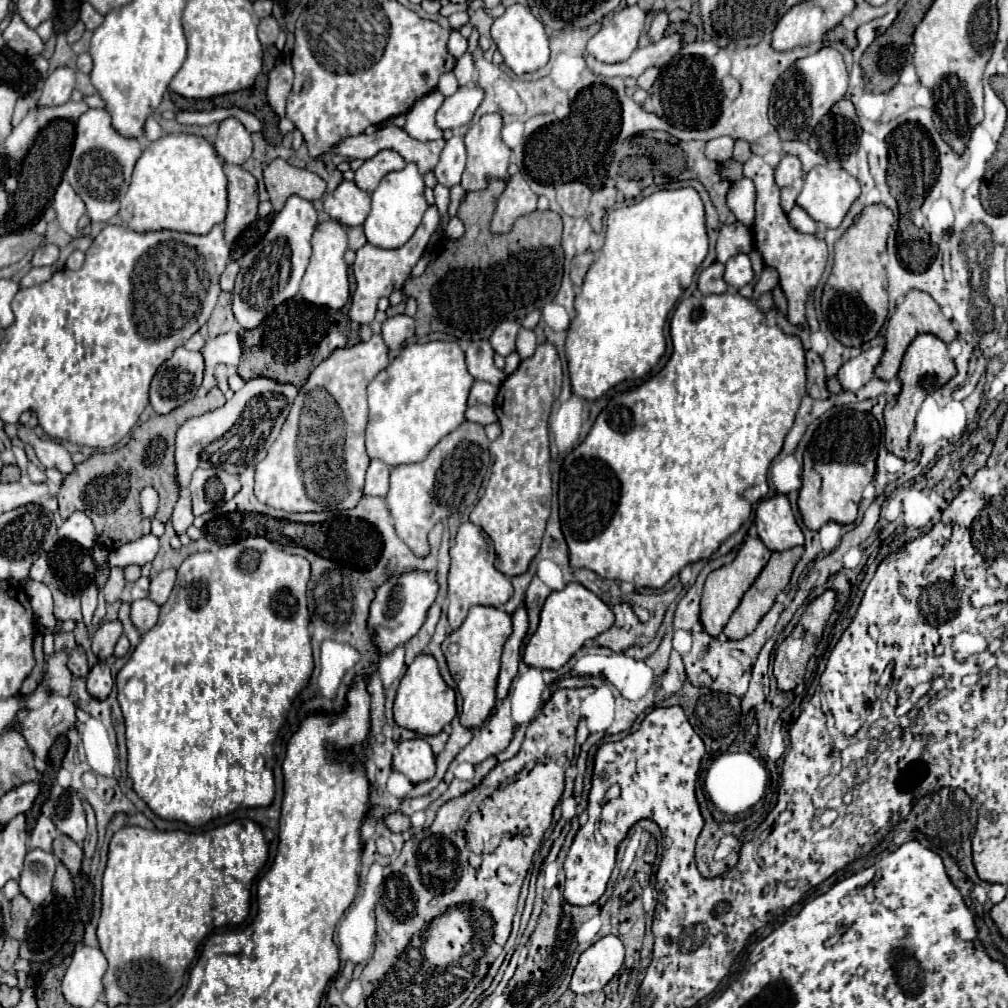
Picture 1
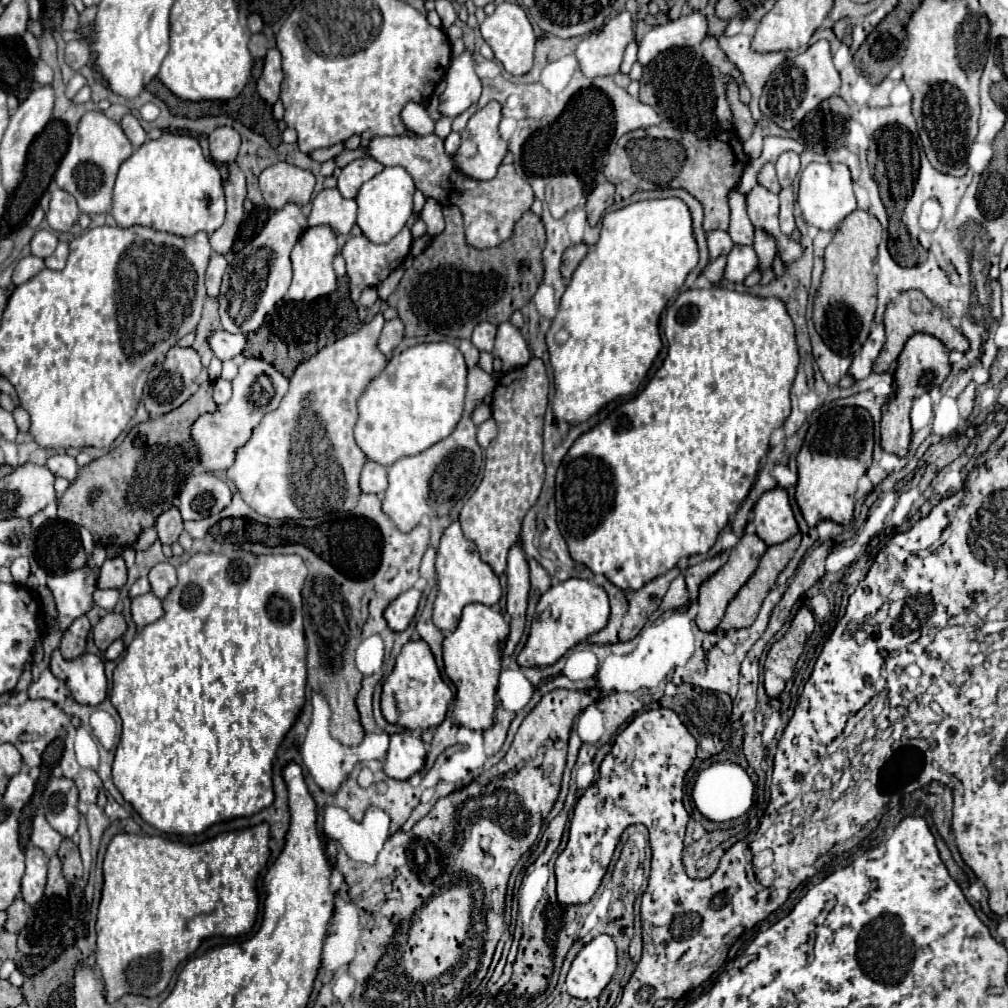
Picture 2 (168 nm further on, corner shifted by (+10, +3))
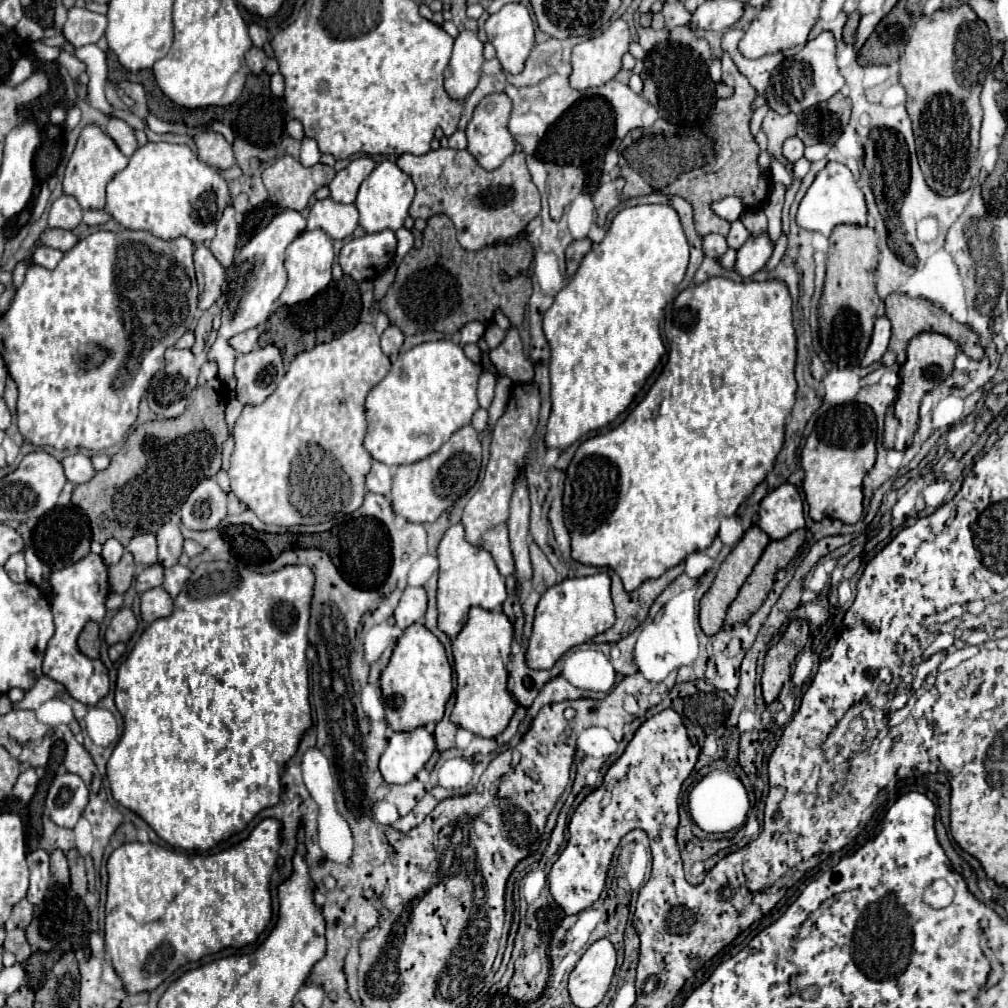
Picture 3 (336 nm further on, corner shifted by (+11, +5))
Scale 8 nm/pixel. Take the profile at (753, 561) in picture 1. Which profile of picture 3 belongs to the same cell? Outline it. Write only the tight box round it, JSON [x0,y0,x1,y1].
[699,525,769,635]

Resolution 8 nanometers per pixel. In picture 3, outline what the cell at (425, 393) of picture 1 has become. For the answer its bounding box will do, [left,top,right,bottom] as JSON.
[365,341,481,467]

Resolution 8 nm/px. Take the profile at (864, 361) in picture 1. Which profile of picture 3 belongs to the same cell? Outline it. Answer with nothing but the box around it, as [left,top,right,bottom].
[861,317,891,365]

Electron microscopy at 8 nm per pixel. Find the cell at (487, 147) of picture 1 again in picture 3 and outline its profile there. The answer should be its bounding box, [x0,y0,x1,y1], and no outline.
[467,93,515,171]

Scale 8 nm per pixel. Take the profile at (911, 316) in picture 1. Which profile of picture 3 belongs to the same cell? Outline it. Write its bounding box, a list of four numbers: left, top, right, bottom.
[883,293,983,365]

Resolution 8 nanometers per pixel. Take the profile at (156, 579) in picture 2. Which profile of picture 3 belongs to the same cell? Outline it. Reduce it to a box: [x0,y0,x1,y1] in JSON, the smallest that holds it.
[163,565,191,599]

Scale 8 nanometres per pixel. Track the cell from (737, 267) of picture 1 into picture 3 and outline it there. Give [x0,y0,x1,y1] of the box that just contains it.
[735,231,775,277]

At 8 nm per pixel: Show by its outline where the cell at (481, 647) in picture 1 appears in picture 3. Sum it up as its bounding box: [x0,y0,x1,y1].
[451,607,517,737]

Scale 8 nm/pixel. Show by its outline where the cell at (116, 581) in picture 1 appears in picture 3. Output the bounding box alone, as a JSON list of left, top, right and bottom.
[109,551,135,593]

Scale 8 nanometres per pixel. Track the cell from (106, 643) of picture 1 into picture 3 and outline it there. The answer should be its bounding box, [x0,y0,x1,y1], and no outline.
[105,607,137,645]

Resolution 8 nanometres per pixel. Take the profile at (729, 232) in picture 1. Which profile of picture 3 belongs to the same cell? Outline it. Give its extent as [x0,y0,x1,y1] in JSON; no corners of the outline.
[703,233,727,259]

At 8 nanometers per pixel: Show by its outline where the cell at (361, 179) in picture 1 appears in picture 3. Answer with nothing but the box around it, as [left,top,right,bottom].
[329,157,375,203]

